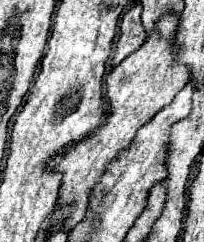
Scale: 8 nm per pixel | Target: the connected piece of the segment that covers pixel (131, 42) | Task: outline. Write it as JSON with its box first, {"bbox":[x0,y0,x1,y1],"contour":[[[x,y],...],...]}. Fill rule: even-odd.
{"bbox":[111,23,147,65],"contour":[[[127,23],[127,25],[123,25],[111,65],[121,63],[129,53],[133,53],[145,41],[145,37],[147,37],[147,31],[143,29],[143,23]]]}

